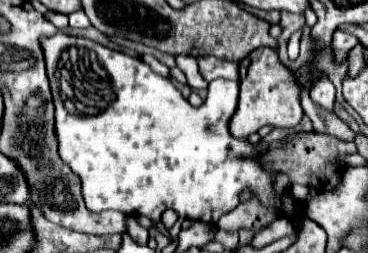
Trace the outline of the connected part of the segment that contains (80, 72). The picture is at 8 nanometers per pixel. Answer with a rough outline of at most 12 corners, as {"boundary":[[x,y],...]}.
{"boundary":[[40,47],[58,153],[90,211],[216,225],[250,187],[238,81],[192,107],[140,57]]}

